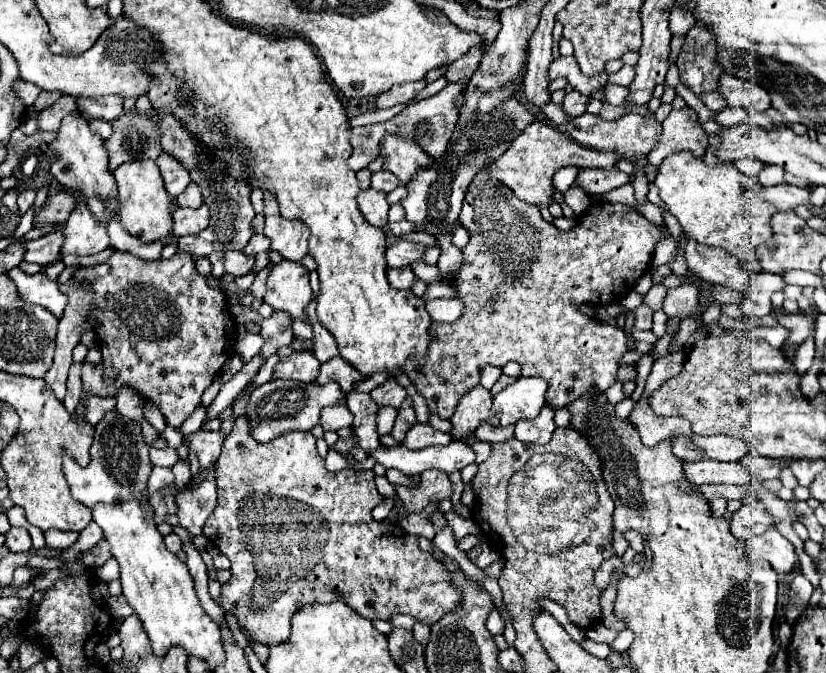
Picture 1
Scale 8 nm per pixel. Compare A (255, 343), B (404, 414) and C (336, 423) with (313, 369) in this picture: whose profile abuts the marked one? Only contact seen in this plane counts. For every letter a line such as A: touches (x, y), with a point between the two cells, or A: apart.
A: apart
B: apart
C: apart

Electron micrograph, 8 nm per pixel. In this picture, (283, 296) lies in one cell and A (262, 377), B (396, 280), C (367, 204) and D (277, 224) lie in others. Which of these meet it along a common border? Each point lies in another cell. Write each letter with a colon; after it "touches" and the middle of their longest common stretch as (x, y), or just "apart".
A: apart
B: apart
C: apart
D: touches (292, 260)

